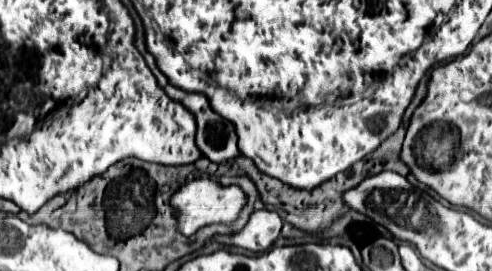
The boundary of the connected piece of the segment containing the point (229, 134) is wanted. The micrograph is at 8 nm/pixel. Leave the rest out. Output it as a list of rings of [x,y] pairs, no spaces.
[[[146,48],[146,64],[150,66],[150,70],[152,70],[152,74],[158,78],[158,84],[166,90],[166,94],[168,96],[172,96],[172,100],[178,100],[178,102],[182,102],[194,116],[196,116],[196,122],[198,122],[198,132],[196,132],[196,144],[198,144],[198,148],[202,150],[202,154],[206,156],[206,158],[210,158],[212,162],[226,162],[226,160],[232,160],[232,158],[236,158],[236,156],[240,156],[240,148],[238,148],[238,136],[236,136],[236,128],[232,128],[232,122],[228,122],[228,120],[224,120],[220,114],[216,114],[216,112],[212,112],[212,106],[208,104],[208,98],[204,96],[204,94],[198,94],[198,92],[186,92],[186,90],[182,90],[182,88],[176,88],[176,86],[172,86],[170,84],[170,80],[160,72],[160,68],[158,68],[158,64],[156,64],[156,60],[154,60],[154,56],[148,52],[148,48]]]

